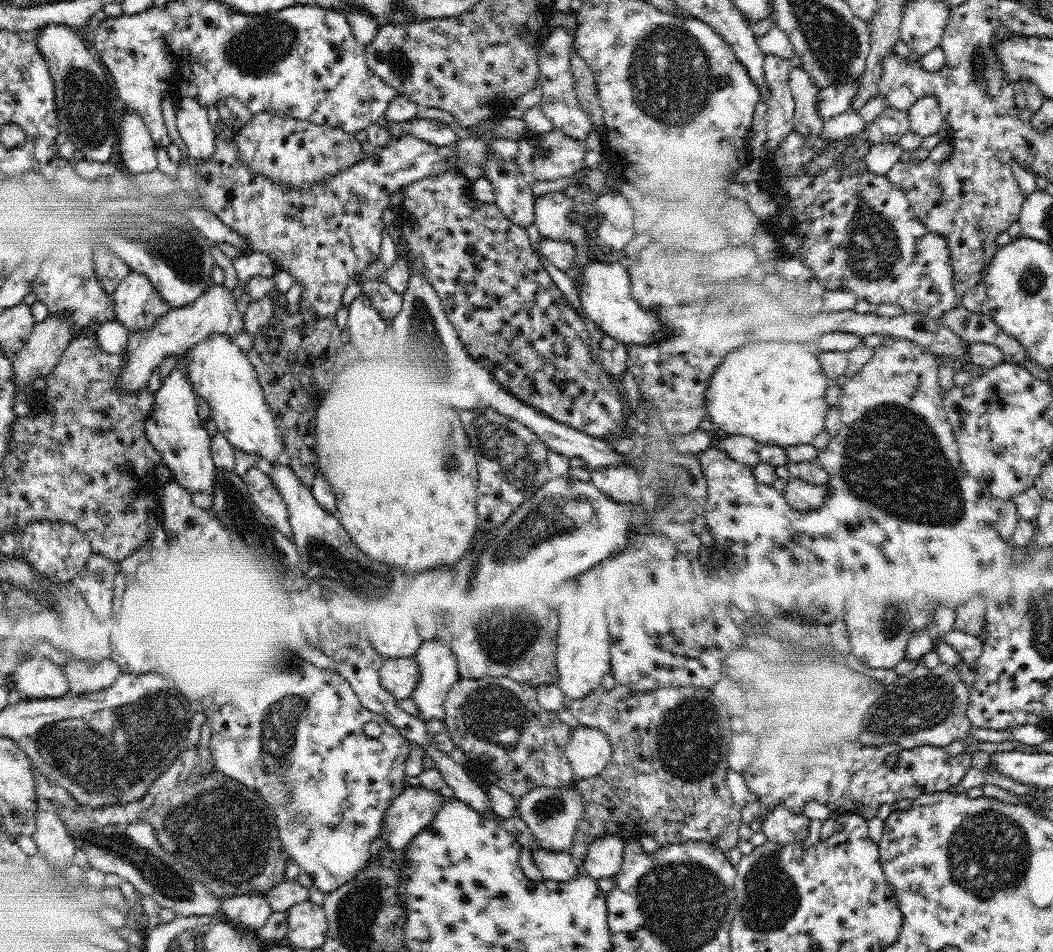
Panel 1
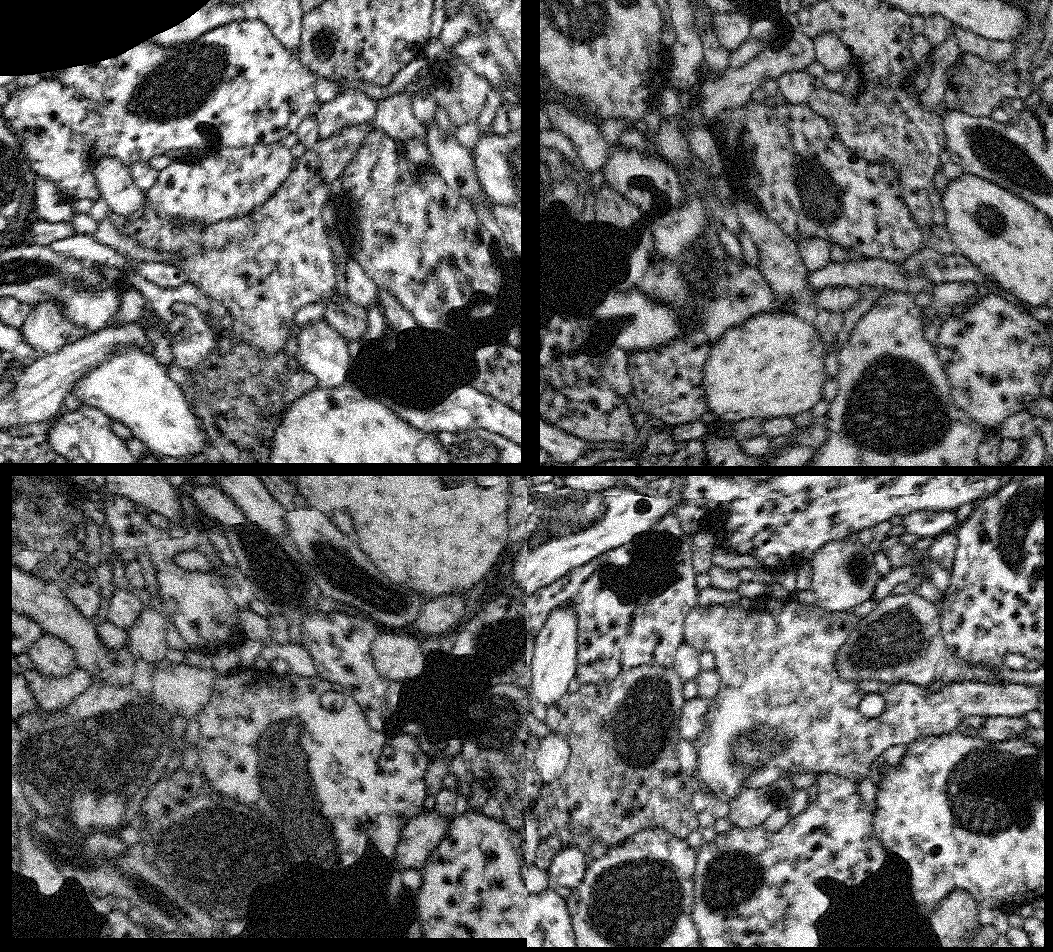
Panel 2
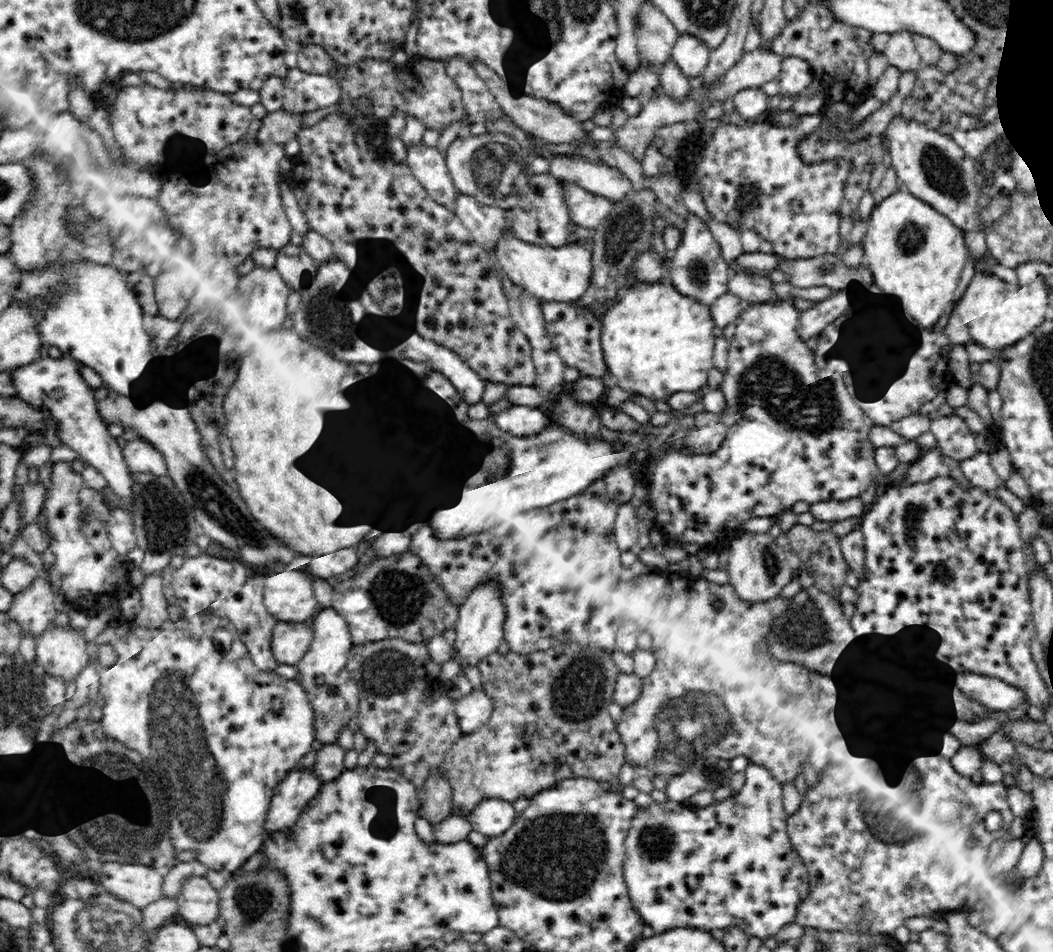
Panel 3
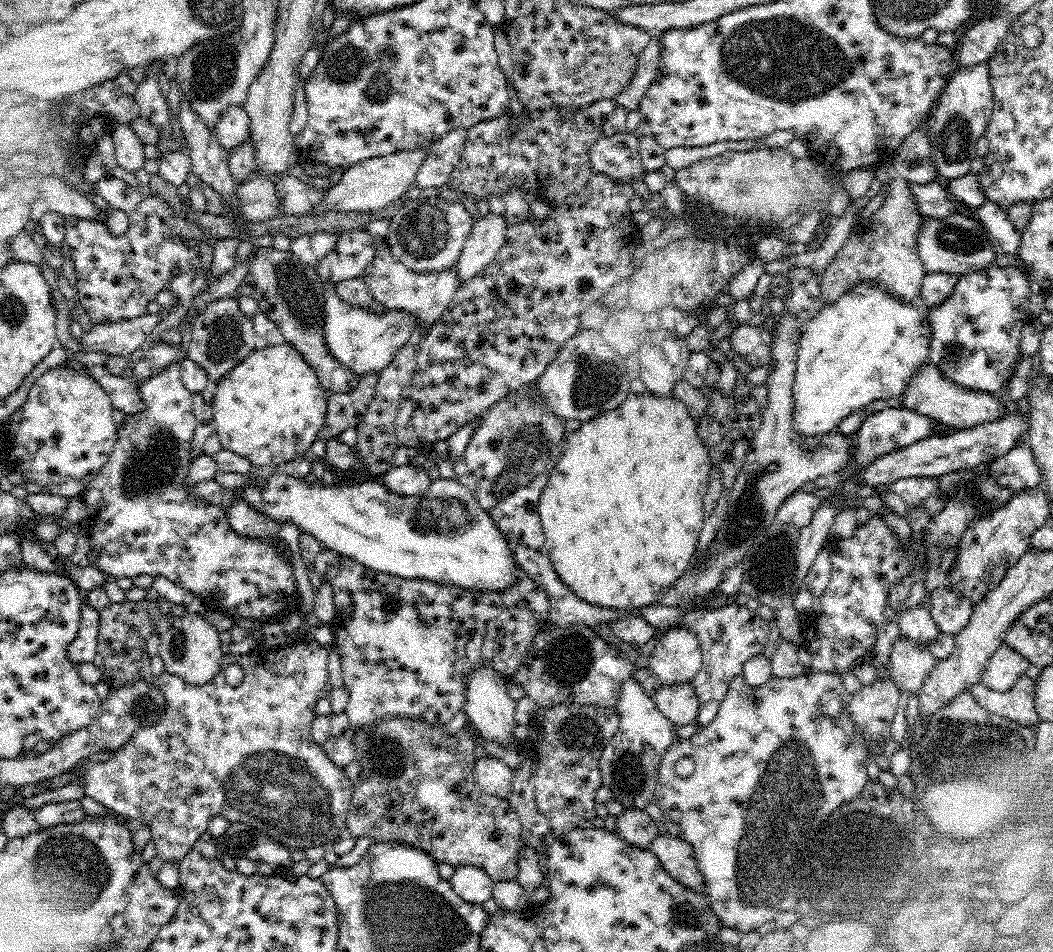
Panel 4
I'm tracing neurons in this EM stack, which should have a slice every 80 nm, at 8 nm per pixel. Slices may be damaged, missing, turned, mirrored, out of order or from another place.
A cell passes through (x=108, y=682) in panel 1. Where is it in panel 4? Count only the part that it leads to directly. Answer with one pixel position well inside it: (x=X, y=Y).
(x=1017, y=704)

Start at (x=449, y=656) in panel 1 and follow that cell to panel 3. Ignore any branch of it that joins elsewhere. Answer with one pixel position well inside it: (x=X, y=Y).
(x=330, y=688)

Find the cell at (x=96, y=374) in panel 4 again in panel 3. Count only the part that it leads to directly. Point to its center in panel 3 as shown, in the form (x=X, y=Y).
(x=813, y=322)

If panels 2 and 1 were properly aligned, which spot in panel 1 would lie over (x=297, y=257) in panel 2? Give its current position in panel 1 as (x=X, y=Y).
(x=353, y=248)

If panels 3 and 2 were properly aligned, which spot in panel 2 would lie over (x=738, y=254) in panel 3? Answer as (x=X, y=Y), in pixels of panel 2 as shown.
(x=828, y=266)

